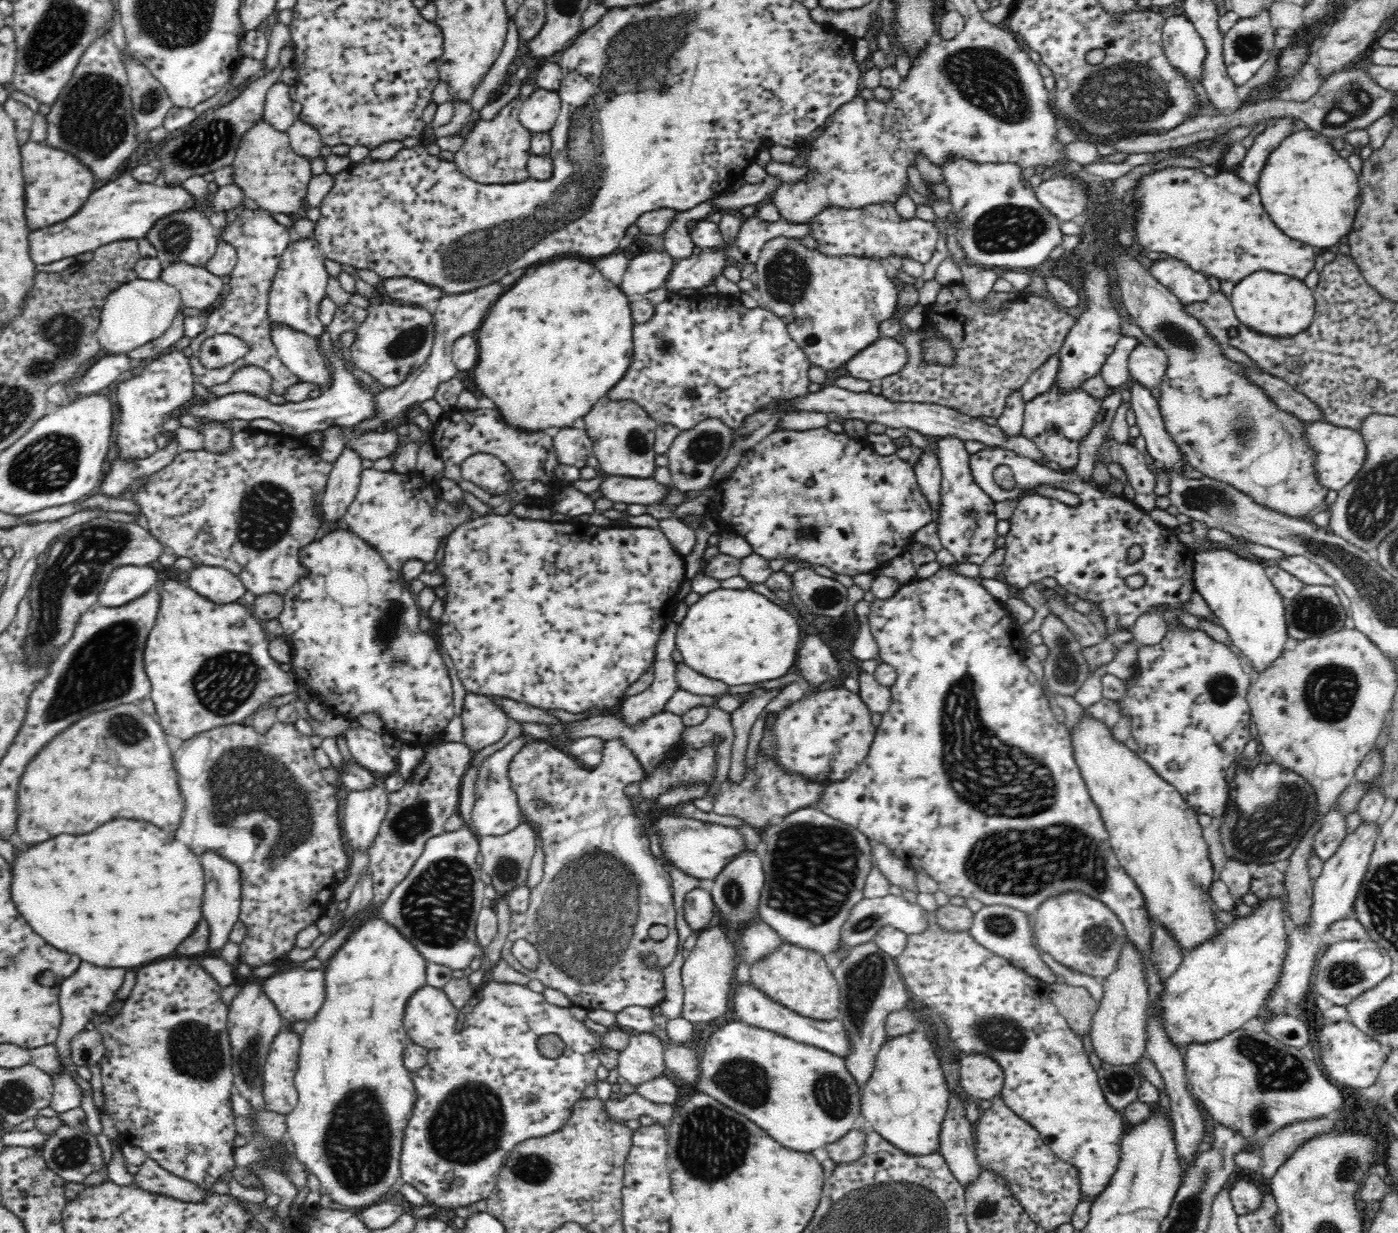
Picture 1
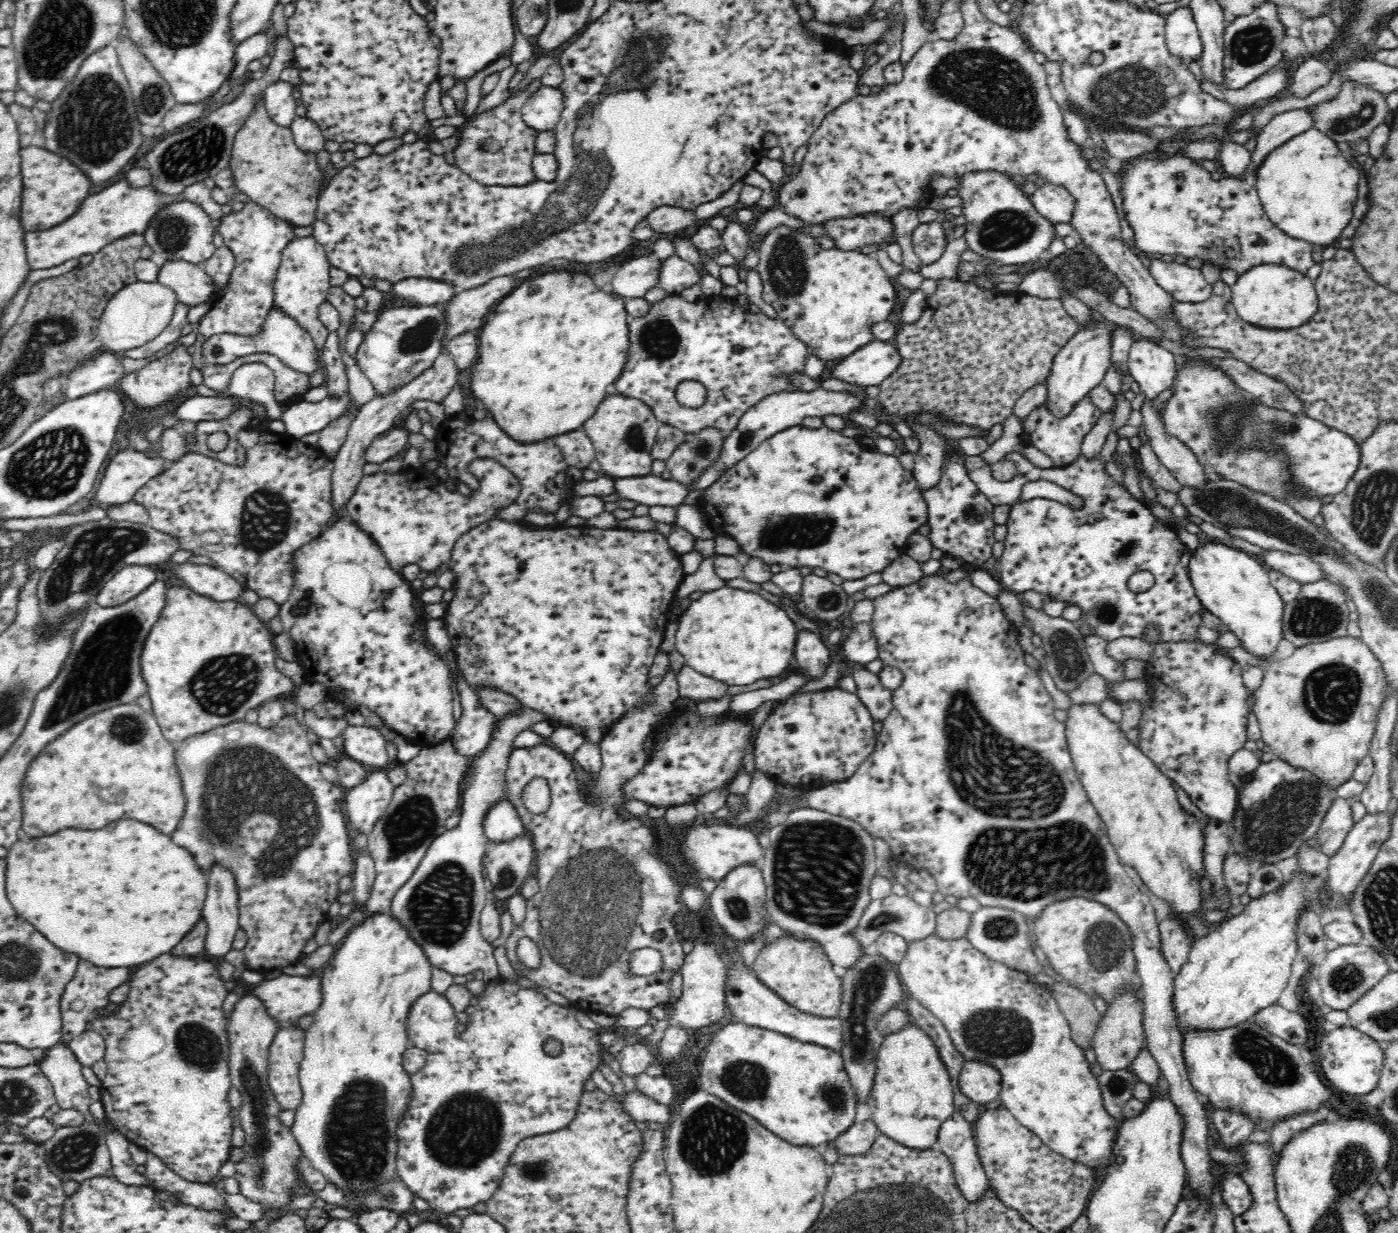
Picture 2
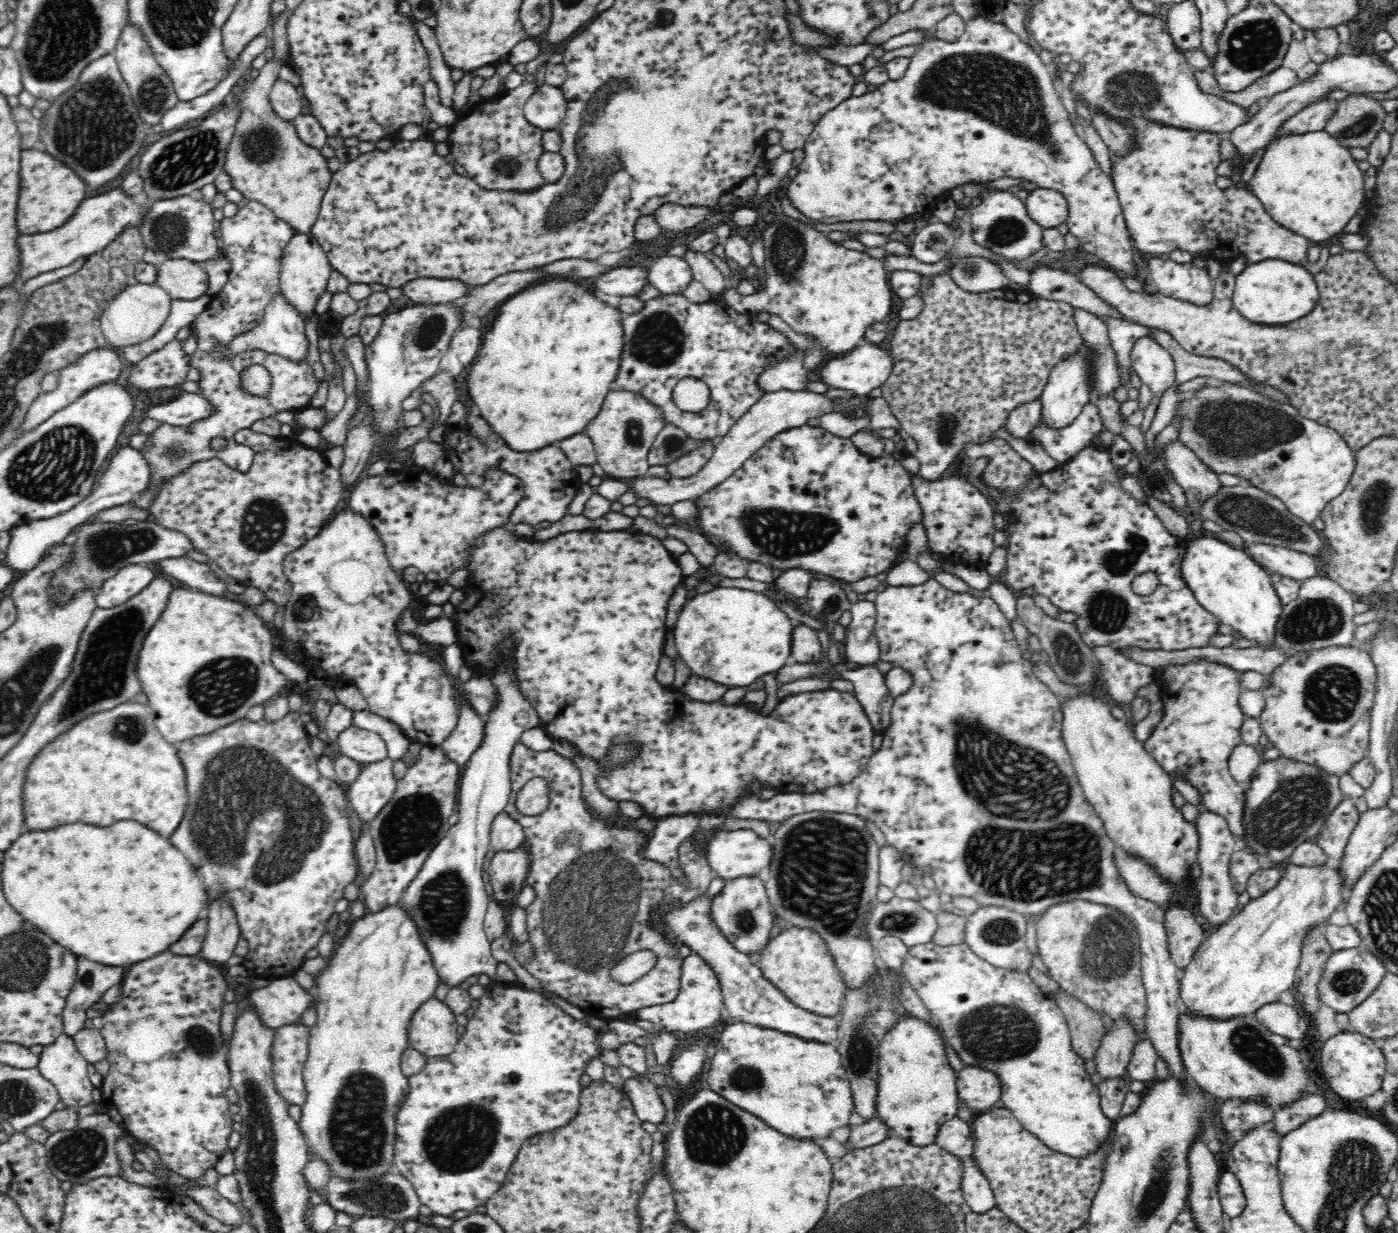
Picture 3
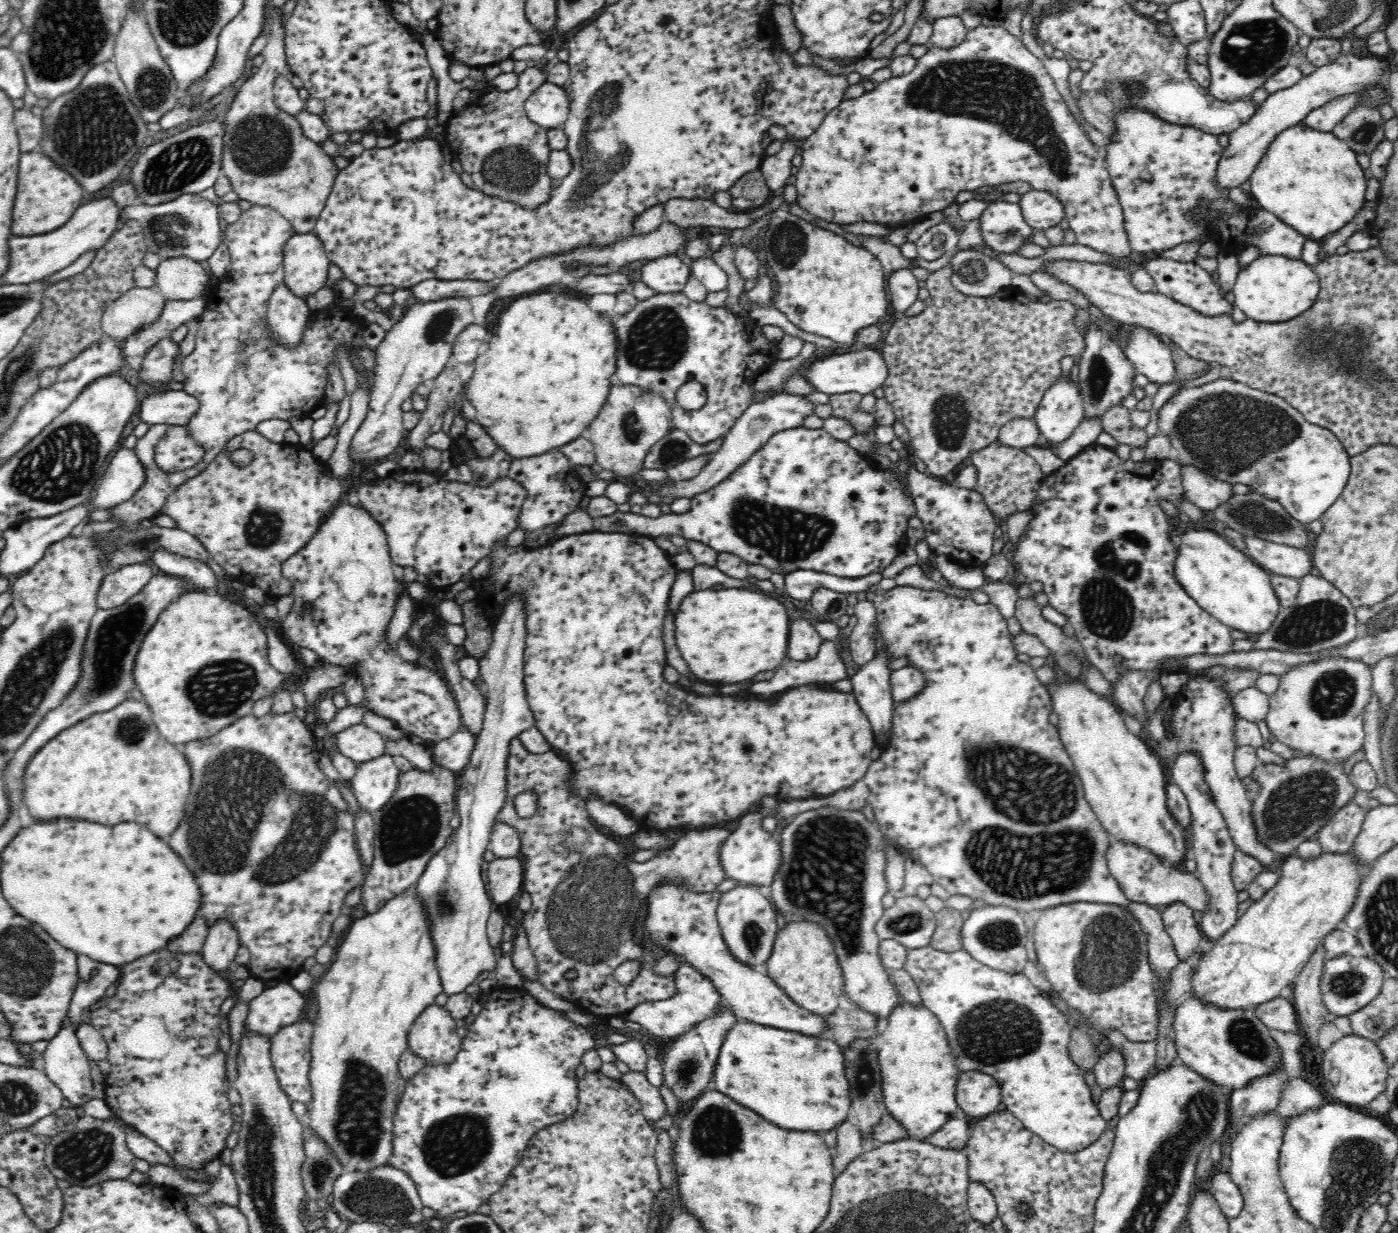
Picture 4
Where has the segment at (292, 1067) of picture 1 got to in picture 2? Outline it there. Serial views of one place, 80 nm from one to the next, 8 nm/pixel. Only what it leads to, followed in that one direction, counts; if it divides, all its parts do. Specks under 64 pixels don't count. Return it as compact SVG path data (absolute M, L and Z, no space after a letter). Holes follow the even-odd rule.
M295 1025L280 1026L268 1053L267 1083L277 1106L284 1110L296 1110L301 1101L301 1088L297 1072L303 1056L304 1030Z

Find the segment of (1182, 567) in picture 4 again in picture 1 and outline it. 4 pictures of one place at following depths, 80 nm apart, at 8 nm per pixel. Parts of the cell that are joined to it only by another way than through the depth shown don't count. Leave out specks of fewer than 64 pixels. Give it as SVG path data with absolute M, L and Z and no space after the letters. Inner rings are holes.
M1202 549L1195 553L1193 561L1195 590L1219 620L1229 642L1238 646L1256 672L1264 672L1280 658L1289 636L1284 598L1270 582L1264 566L1227 549Z

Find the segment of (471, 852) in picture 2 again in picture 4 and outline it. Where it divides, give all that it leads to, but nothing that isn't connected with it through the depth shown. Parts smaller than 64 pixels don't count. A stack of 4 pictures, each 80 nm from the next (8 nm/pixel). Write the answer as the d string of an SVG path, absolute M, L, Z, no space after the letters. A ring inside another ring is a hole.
M521 594L510 598L502 616L493 626L489 649L479 660L479 677L484 682L487 705L476 747L458 780L460 789L457 790L456 804L460 826L453 829L444 846L430 857L411 888L425 912L435 965L443 992L447 995L464 991L482 972L493 971L497 963L494 946L487 935L487 920L495 904L484 885L482 860L488 850L496 816L508 796L507 769L511 744L537 724L527 702L523 681L524 601Z

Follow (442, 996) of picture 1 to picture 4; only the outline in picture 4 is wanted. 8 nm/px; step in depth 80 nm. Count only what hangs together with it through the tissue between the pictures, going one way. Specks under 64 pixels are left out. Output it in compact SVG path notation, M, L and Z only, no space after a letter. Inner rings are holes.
M430 1003L411 1024L409 1049L426 1059L426 1064L452 1062L462 1042L454 1020L446 1007Z

